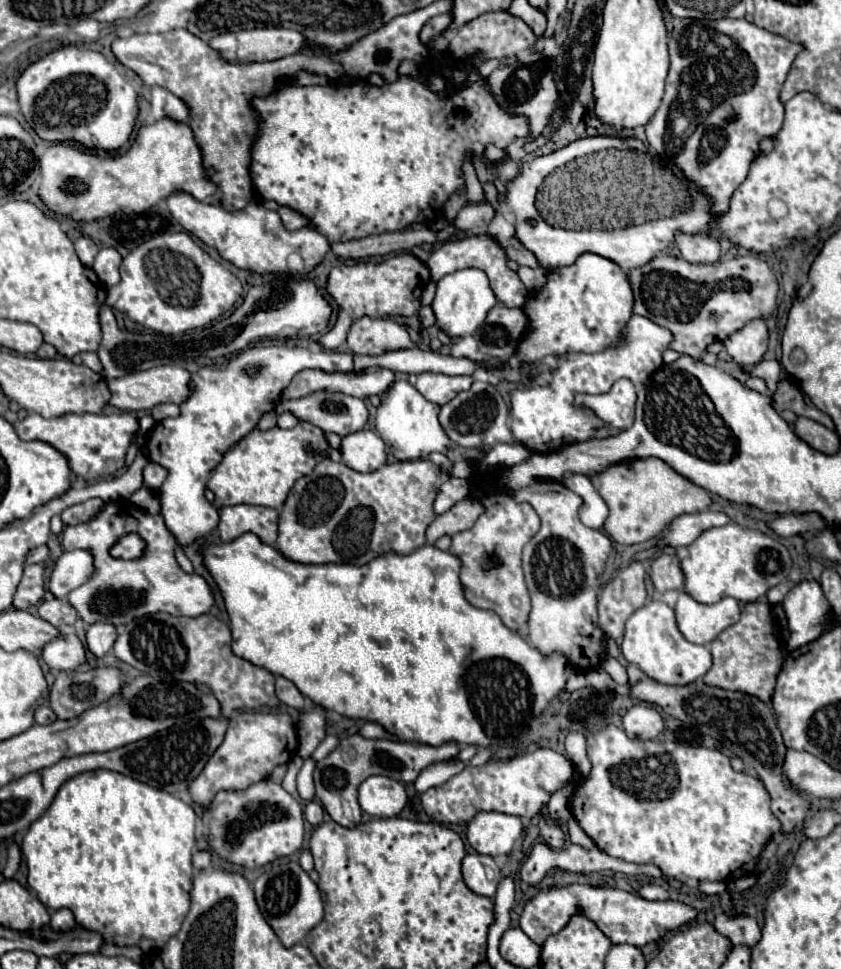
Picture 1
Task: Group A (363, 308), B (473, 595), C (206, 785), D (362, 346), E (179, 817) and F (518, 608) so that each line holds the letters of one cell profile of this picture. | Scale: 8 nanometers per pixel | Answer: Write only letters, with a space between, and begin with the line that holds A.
A
B F
C
D
E

